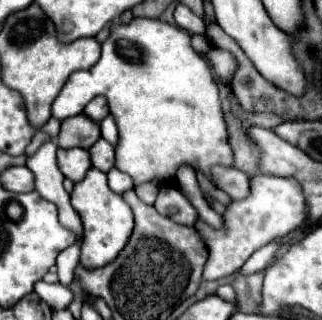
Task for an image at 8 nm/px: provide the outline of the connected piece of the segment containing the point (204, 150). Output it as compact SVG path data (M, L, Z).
M134 18L130 24L118 22L112 28L110 38L102 44L100 60L88 72L74 72L64 84L60 96L52 104L52 116L56 120L66 120L76 116L86 108L86 104L98 94L108 96L110 114L118 124L118 144L116 144L116 168L132 176L134 186L144 182L162 180L174 182L176 170L180 166L190 166L202 172L214 186L212 166L232 166L232 146L228 142L228 126L222 114L220 88L212 76L208 60L192 48L192 36L172 24L162 20Z

